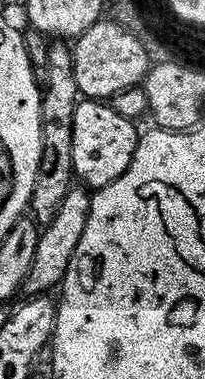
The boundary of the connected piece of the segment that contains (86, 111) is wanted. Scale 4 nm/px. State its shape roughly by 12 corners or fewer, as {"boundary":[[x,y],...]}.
{"boundary":[[79,101],[72,164],[83,187],[123,174],[140,130],[105,101]]}

